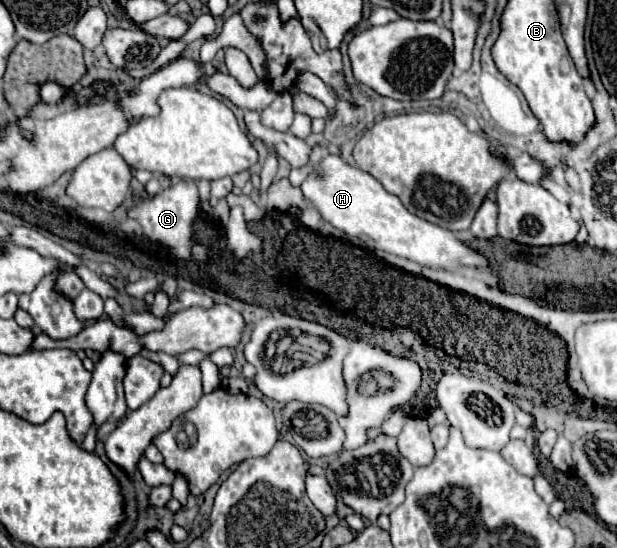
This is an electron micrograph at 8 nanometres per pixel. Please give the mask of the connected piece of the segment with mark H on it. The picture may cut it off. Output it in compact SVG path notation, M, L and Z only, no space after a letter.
M327 154L321 158L315 170L303 180L301 192L309 204L319 210L323 220L343 230L347 236L359 238L369 248L385 250L429 268L471 268L477 272L491 272L487 258L467 248L457 234L411 214L397 196L383 188L379 180L365 170L349 166L339 154Z

